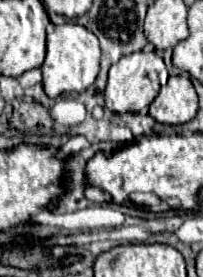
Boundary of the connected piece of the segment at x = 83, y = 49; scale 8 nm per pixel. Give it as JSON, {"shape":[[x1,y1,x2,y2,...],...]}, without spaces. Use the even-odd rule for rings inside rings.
{"shape":[[78,23,56,25,48,33,46,47,48,53,42,65,42,75,44,75,42,83,48,97,58,97,62,93,82,93,96,81,100,71,100,47,98,47,98,37,92,31,86,31,86,27]]}

